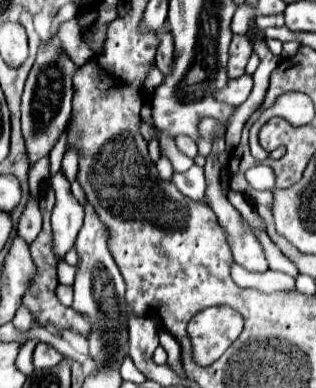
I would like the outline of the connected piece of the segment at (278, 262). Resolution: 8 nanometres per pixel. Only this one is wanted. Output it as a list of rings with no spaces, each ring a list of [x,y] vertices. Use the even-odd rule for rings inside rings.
[[[251,227],[251,231],[253,231],[253,235],[257,237],[257,241],[261,243],[261,247],[263,247],[263,251],[265,251],[265,255],[267,255],[267,261],[269,261],[269,269],[275,269],[275,271],[283,271],[283,273],[287,273],[287,275],[291,275],[291,277],[297,277],[299,275],[299,271],[297,271],[297,267],[277,249],[277,245],[269,239],[269,235],[263,231],[263,229],[257,229],[257,227]]]

